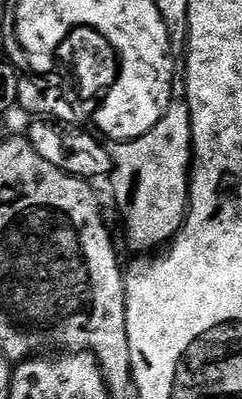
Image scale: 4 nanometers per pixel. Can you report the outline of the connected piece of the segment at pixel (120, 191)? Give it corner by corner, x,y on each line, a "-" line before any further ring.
171,101
166,115
144,136
120,142
112,150
108,182
114,185
114,202
126,225
126,238
142,254
153,246
162,248
182,228
190,204
190,171
194,137
190,109
185,101

